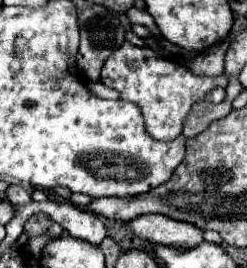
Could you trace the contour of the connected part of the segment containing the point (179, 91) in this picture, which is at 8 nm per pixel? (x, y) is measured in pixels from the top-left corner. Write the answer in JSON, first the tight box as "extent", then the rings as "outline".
{"extent":[100,42,226,140],"outline":[[[124,42],[122,48],[114,50],[112,56],[102,66],[100,82],[120,94],[120,100],[134,102],[142,116],[146,132],[154,140],[174,140],[182,134],[182,124],[186,116],[190,114],[192,106],[196,102],[202,102],[204,96],[216,88],[226,84],[224,76],[198,76],[190,72],[190,68],[166,60],[160,54],[156,54],[150,48],[132,46],[130,42]]]}

